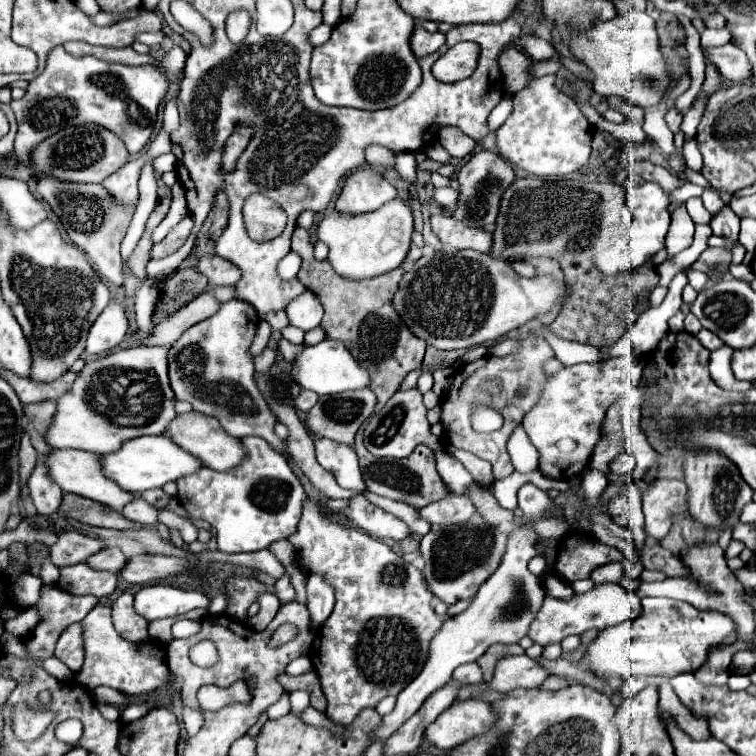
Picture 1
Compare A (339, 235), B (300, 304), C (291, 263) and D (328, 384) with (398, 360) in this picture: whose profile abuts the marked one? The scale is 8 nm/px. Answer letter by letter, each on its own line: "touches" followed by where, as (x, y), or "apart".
A: touches (358, 279)
B: touches (321, 304)
C: touches (301, 260)
D: touches (351, 356)

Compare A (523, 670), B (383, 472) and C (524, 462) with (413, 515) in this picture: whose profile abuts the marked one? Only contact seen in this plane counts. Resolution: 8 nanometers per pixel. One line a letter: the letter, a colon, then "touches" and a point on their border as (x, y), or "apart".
A: apart
B: touches (393, 499)
C: apart

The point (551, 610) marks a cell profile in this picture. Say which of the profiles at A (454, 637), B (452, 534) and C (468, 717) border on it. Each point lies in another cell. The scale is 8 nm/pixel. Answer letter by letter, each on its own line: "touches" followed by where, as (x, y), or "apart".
A: touches (535, 615)
B: apart
C: apart

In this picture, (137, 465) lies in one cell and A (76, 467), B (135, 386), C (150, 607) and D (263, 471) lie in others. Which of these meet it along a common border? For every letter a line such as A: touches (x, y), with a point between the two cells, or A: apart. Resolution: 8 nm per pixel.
A: touches (109, 478)
B: touches (132, 438)
C: apart
D: touches (189, 474)

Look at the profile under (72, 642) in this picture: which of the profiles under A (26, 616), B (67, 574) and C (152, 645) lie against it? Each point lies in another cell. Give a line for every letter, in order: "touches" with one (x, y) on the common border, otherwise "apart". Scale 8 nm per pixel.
A: apart
B: apart
C: touches (82, 647)

